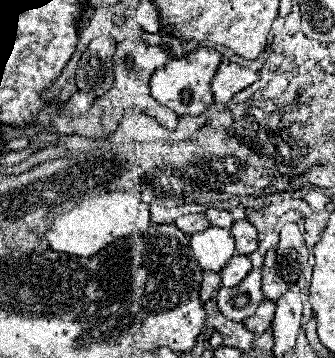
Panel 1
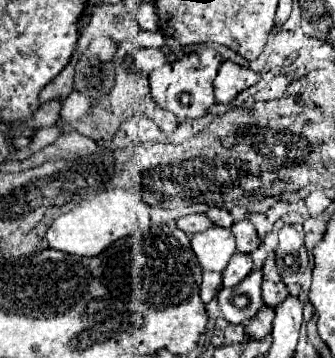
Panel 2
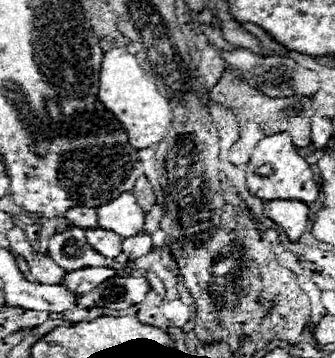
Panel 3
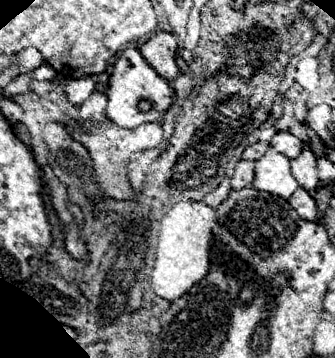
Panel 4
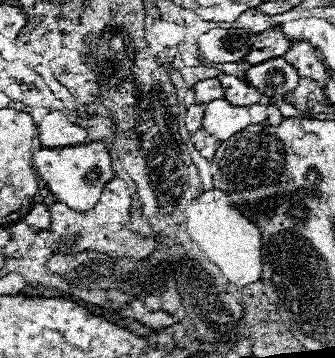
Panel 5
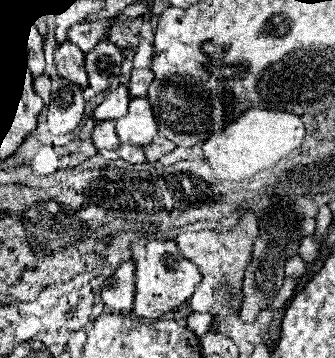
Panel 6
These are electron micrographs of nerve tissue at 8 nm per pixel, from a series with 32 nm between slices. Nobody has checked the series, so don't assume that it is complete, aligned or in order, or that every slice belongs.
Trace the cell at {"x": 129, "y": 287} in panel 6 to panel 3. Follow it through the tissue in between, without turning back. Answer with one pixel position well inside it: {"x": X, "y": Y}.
{"x": 292, "y": 216}

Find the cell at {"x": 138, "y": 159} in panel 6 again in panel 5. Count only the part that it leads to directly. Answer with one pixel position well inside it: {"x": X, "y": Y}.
{"x": 194, "y": 118}

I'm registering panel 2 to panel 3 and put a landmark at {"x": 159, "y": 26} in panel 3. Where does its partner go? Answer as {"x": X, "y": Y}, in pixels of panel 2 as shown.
{"x": 30, "y": 189}

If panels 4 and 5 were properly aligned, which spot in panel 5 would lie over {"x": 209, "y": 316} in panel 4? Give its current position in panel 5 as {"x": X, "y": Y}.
{"x": 294, "y": 259}

